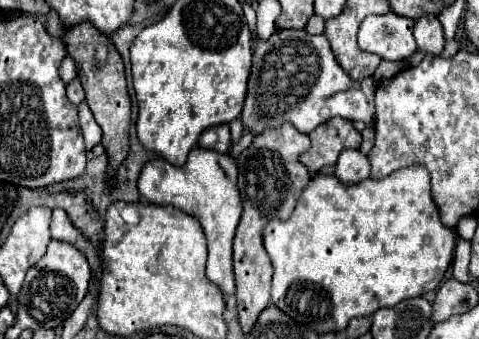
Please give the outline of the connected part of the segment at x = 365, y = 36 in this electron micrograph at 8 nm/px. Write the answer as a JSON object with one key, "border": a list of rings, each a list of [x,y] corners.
{"border":[[[393,12],[383,16],[367,16],[357,32],[359,48],[385,60],[405,60],[417,52],[411,26],[411,18],[403,18]]]}

